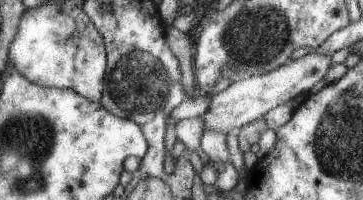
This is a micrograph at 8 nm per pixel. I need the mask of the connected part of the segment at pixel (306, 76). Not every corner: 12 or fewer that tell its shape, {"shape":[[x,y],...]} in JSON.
{"shape":[[303,50],[232,81],[199,116],[236,132],[308,91],[331,56]]}

